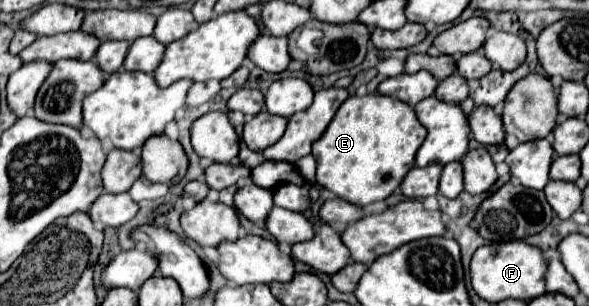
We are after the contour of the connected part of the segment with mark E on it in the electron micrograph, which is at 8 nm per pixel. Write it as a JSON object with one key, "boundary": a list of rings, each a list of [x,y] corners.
{"boundary":[[[380,93],[348,97],[324,135],[312,145],[312,155],[318,165],[316,181],[344,201],[360,207],[386,199],[414,167],[416,151],[424,139],[426,127],[418,121],[414,109],[400,99]]]}

